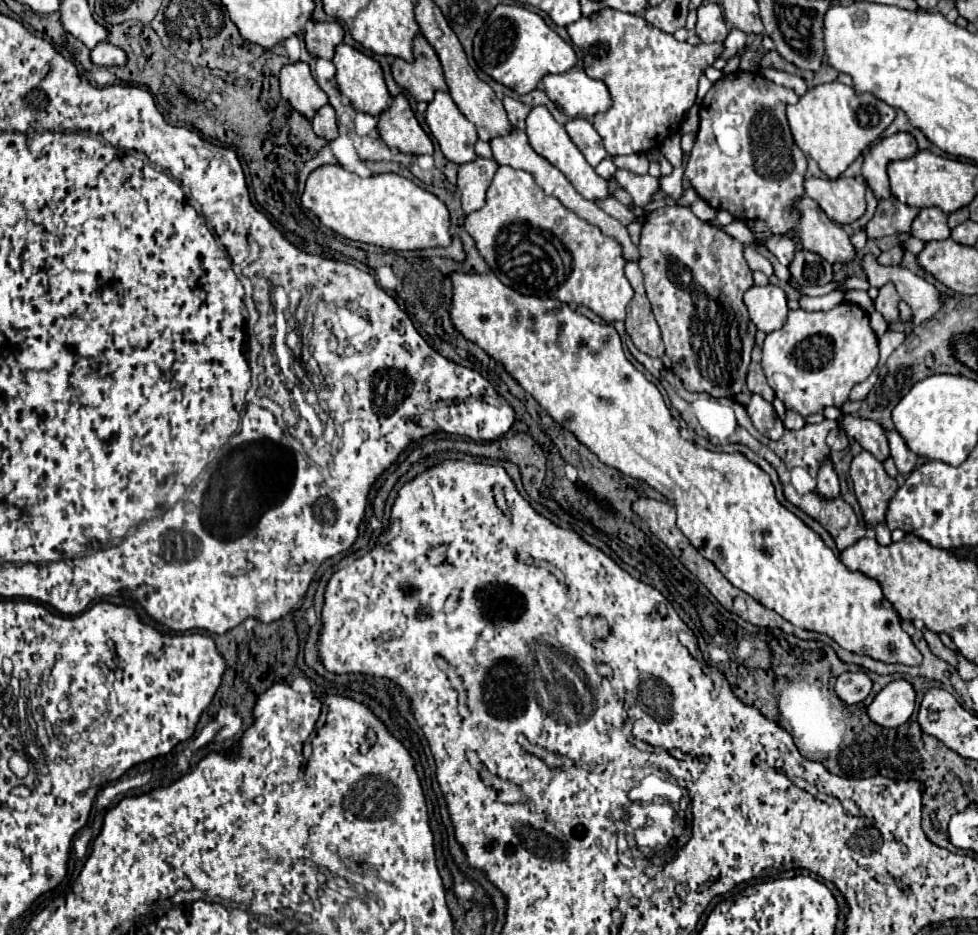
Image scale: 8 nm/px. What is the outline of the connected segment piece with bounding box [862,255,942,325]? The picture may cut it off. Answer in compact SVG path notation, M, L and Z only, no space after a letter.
M872 255L862 257L862 267L872 287L882 287L888 281L896 285L902 301L906 301L914 311L914 325L920 325L924 319L930 319L936 311L940 311L942 307L940 291L924 277L918 277L898 265L882 267Z

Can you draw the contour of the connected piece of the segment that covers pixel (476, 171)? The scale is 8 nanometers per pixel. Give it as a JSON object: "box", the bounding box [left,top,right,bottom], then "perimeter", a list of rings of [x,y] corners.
{"box":[458,157,498,213],"perimeter":[[[478,157],[472,163],[460,165],[458,171],[458,189],[462,191],[462,209],[464,213],[472,213],[486,203],[486,189],[492,183],[498,165],[492,159]]]}

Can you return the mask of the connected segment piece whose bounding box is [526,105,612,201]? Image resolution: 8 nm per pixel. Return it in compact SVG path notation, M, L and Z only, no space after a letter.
M540 105L540 107L534 107L530 111L530 115L526 117L526 133L528 133L532 149L538 155L542 155L544 159L548 159L554 167L558 167L570 179L570 183L576 187L576 191L584 199L594 201L594 199L608 199L608 197L612 197L612 191L608 189L608 181L596 175L596 171L588 165L588 161L584 159L584 155L580 153L580 149L572 143L572 139L564 131L564 127L554 121L554 117L550 115L550 111L546 107Z

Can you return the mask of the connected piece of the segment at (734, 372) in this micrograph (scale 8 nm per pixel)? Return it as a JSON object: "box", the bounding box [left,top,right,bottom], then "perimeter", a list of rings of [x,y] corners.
{"box":[638,205,756,399],"perimeter":[[[678,205],[652,211],[642,225],[638,249],[644,287],[674,373],[688,391],[732,399],[746,385],[756,331],[748,323],[748,311],[742,303],[744,291],[754,285],[742,253],[744,245],[700,221],[688,207]]]}

